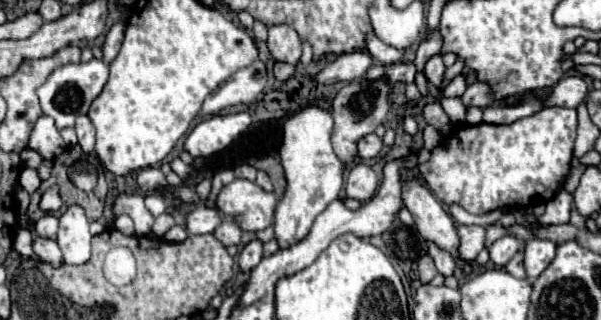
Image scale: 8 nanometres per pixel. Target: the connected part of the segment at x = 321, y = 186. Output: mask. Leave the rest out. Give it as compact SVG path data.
M306 107L284 123L284 143L280 147L282 167L286 173L288 189L276 207L274 233L280 249L296 245L310 233L318 213L322 213L342 189L342 161L336 157L330 141L332 113L320 107Z

